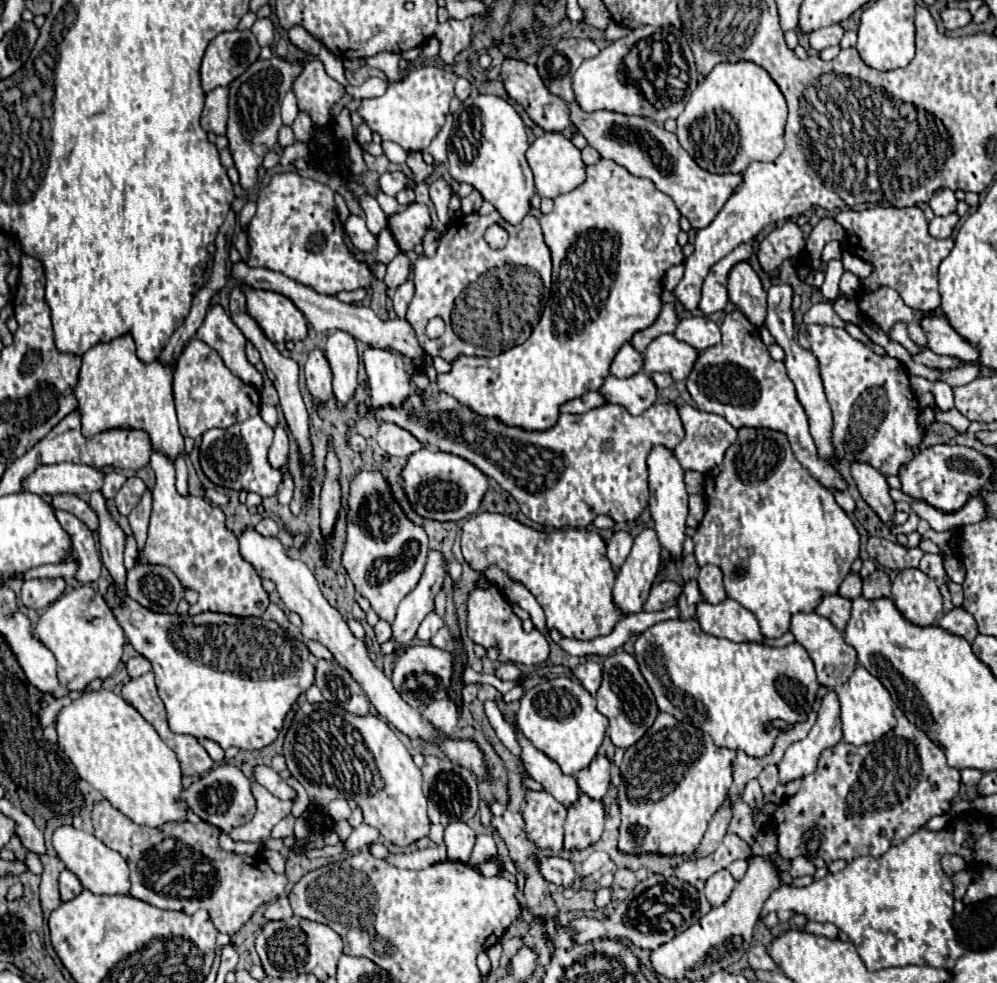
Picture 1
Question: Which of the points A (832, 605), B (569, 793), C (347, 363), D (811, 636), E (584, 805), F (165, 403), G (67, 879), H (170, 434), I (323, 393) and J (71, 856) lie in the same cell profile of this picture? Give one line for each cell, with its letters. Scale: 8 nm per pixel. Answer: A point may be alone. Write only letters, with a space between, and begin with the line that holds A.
A
B
C
D
E
F H
G
I
J

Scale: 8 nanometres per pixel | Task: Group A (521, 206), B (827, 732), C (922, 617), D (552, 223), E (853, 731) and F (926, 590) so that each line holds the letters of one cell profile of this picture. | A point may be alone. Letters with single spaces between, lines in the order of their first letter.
A
B
C F
D
E

